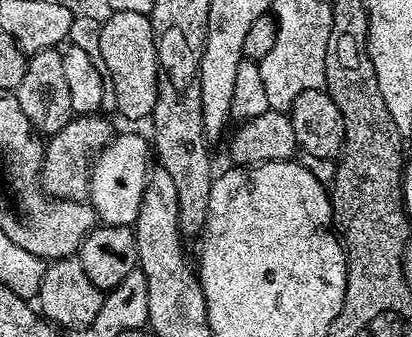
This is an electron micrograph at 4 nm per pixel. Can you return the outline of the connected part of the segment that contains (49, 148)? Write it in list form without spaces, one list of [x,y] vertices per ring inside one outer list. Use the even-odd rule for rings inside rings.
[[[103,114],[76,115],[46,141],[39,183],[47,195],[56,196],[58,200],[83,202],[88,199],[91,186],[91,161],[113,139],[111,124],[106,119],[110,120]]]

